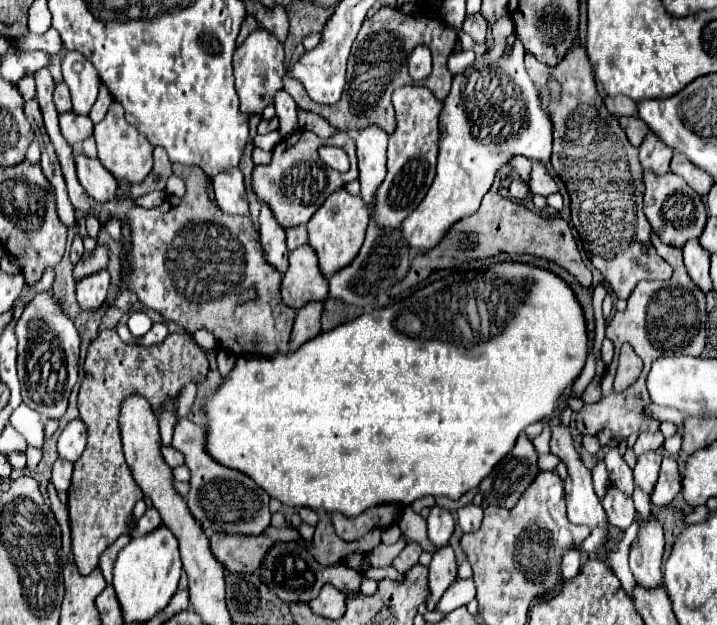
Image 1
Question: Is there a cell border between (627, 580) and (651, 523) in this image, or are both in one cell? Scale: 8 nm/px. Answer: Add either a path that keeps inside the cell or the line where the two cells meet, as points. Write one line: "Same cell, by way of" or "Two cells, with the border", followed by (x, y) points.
Two cells, with the border (636, 520), (639, 522), (639, 530), (635, 540), (628, 548), (630, 553), (628, 564), (635, 576), (636, 582)

